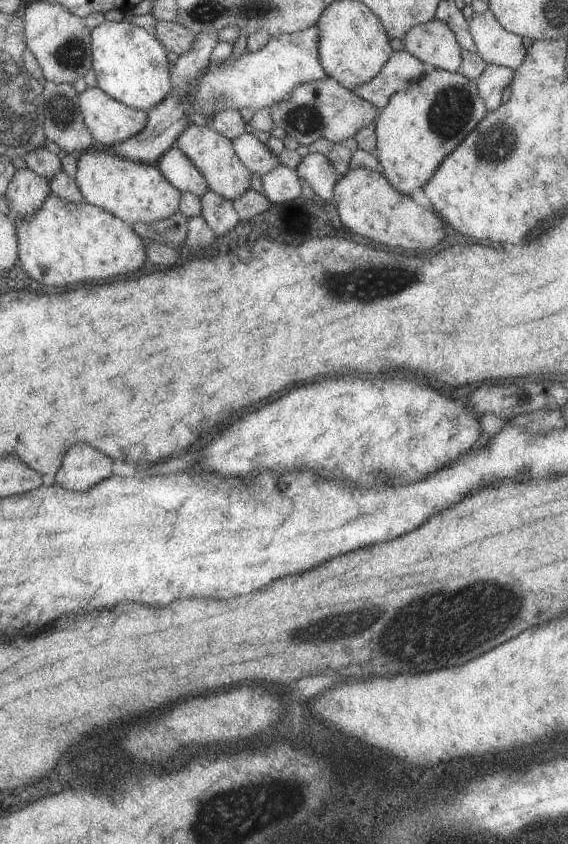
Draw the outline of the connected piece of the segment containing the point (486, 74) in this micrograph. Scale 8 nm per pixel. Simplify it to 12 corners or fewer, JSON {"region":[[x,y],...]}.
{"region":[[490,64],[476,84],[488,111],[502,104],[511,68]]}

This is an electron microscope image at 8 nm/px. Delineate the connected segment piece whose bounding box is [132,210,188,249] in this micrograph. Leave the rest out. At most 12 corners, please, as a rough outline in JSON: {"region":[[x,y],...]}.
{"region":[[178,210],[156,222],[136,222],[140,238],[180,249],[188,219]]}

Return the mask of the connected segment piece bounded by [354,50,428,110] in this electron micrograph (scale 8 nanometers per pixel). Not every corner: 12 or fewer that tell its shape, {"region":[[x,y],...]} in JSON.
{"region":[[407,50],[395,51],[354,94],[382,110],[397,90],[427,66]]}

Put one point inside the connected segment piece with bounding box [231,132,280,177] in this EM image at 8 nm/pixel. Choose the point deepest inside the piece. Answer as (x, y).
(256, 156)

